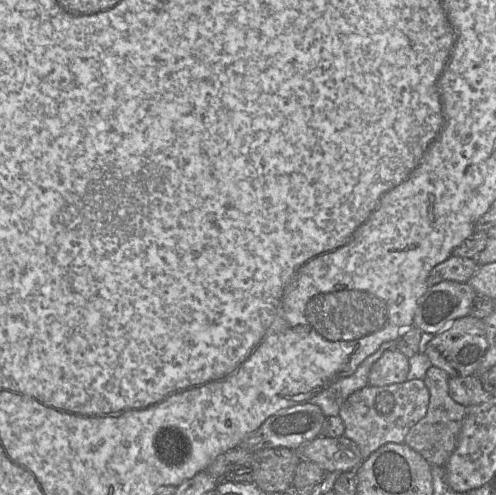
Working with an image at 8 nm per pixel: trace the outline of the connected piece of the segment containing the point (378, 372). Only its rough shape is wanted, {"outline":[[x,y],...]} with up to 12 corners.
{"outline":[[396,349],[373,364],[368,385],[407,381],[408,358]]}

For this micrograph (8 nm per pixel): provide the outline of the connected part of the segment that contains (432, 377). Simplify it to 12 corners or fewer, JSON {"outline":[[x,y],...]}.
{"outline":[[431,366],[426,415],[404,444],[444,467],[465,407],[448,390],[449,375]]}

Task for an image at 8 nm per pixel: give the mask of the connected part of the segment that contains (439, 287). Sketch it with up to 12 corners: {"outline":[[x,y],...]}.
{"outline":[[446,280],[418,300],[413,326],[434,336],[469,315],[476,292]]}

